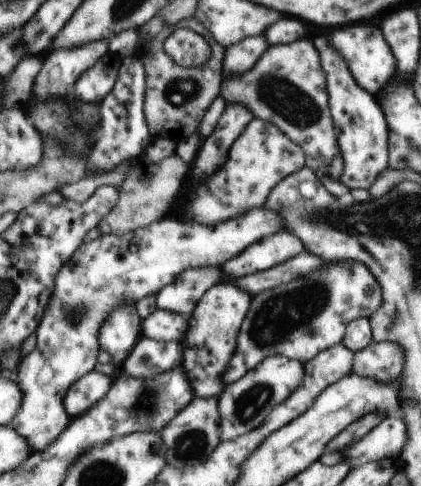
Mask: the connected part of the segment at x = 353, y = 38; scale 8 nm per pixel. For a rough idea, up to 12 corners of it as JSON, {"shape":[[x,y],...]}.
{"shape":[[375,25],[335,29],[354,80],[376,96],[398,72]]}

